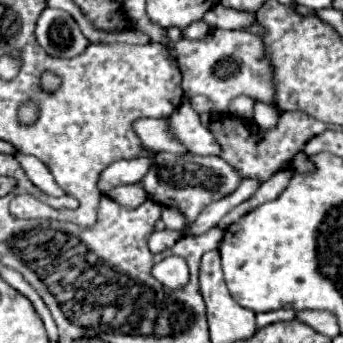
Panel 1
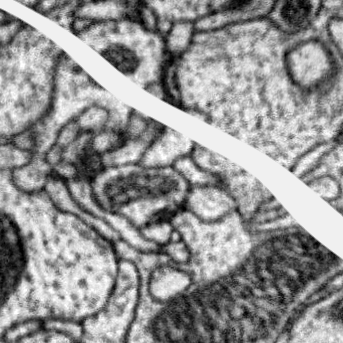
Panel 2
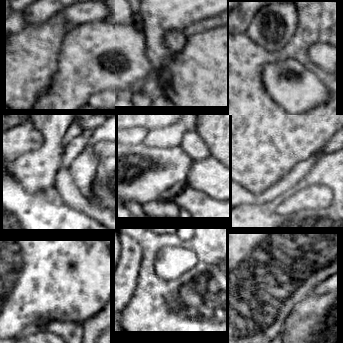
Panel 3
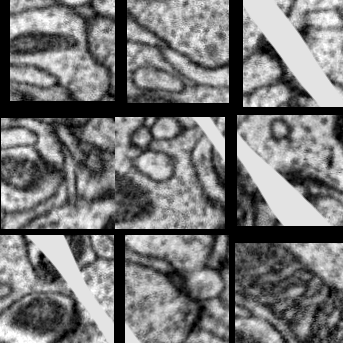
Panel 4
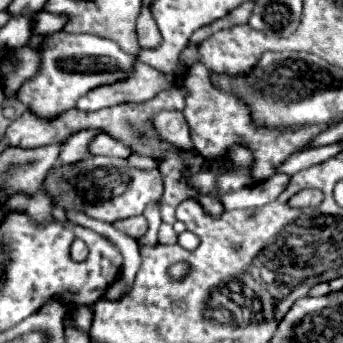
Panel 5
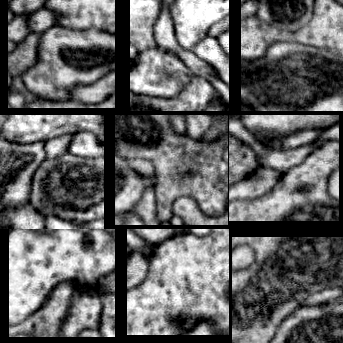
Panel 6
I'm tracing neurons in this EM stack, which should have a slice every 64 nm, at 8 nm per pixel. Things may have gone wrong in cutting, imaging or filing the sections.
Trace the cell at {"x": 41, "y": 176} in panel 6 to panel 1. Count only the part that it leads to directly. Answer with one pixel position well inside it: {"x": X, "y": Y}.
{"x": 210, "y": 179}

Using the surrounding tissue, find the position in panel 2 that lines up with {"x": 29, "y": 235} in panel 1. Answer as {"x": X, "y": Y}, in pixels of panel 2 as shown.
{"x": 305, "y": 248}

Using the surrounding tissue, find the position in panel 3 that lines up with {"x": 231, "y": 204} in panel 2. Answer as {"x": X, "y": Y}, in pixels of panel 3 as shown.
{"x": 241, "y": 191}

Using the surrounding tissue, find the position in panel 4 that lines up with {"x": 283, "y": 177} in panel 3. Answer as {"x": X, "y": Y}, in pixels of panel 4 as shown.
{"x": 181, "y": 59}

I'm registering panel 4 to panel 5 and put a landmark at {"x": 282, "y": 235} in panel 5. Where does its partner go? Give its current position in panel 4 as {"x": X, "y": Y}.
{"x": 284, "y": 257}

